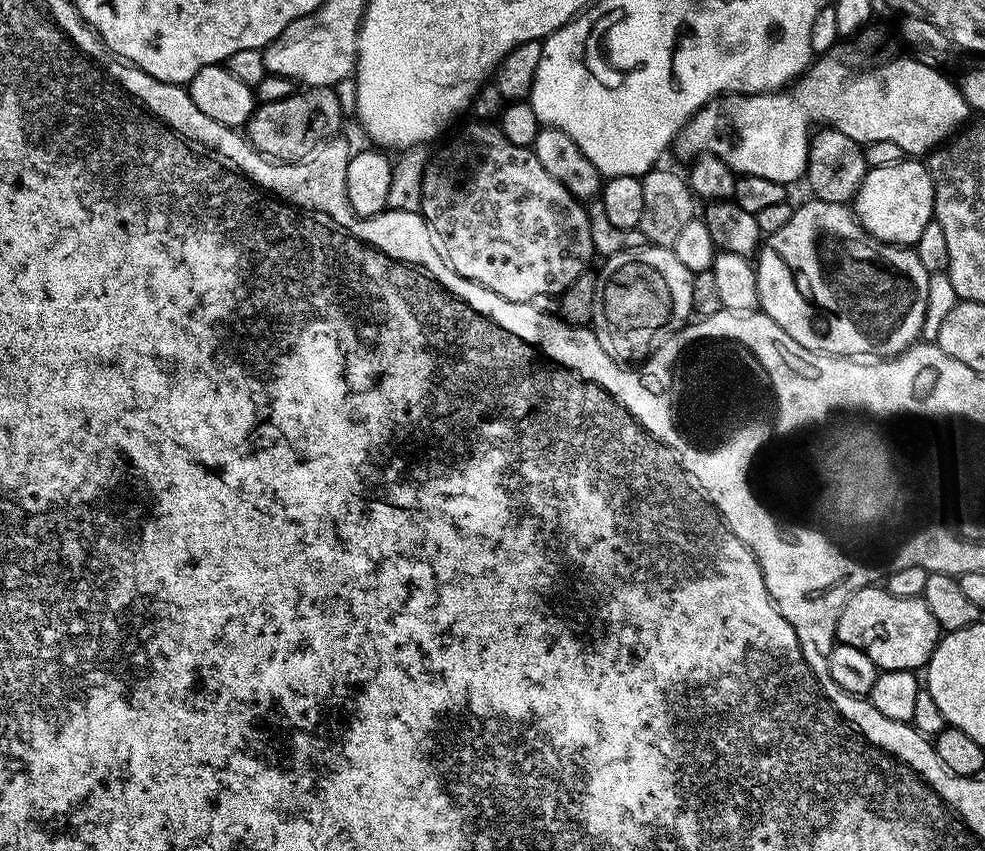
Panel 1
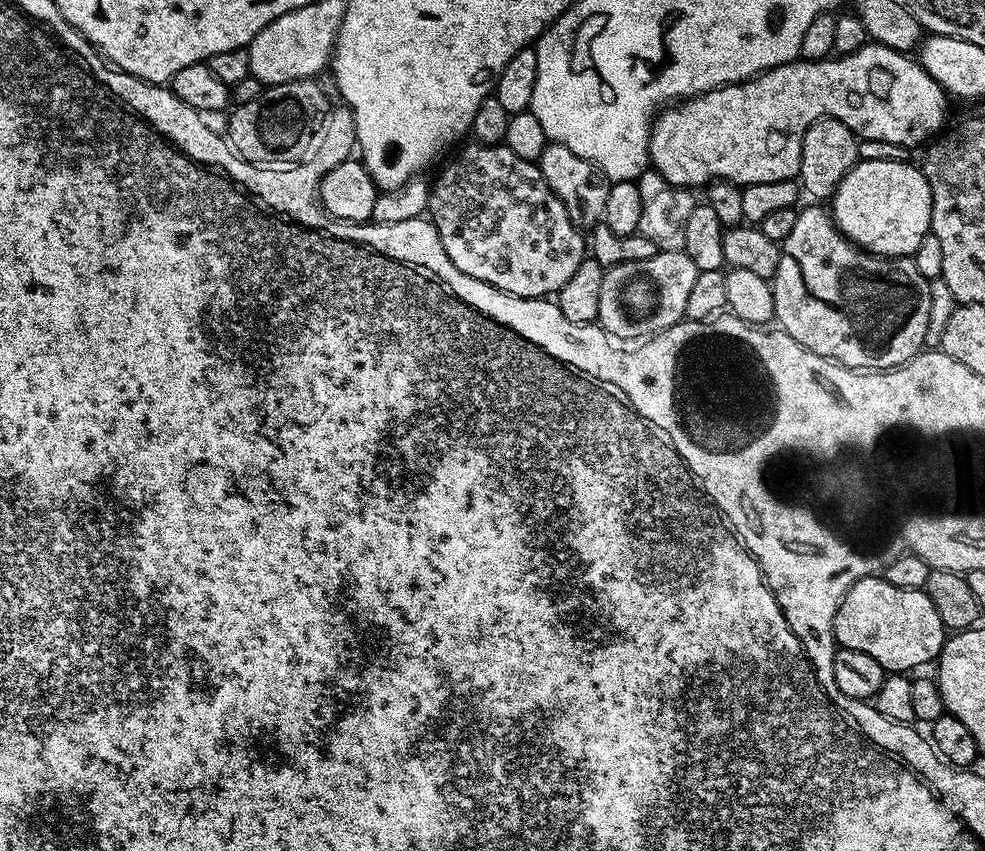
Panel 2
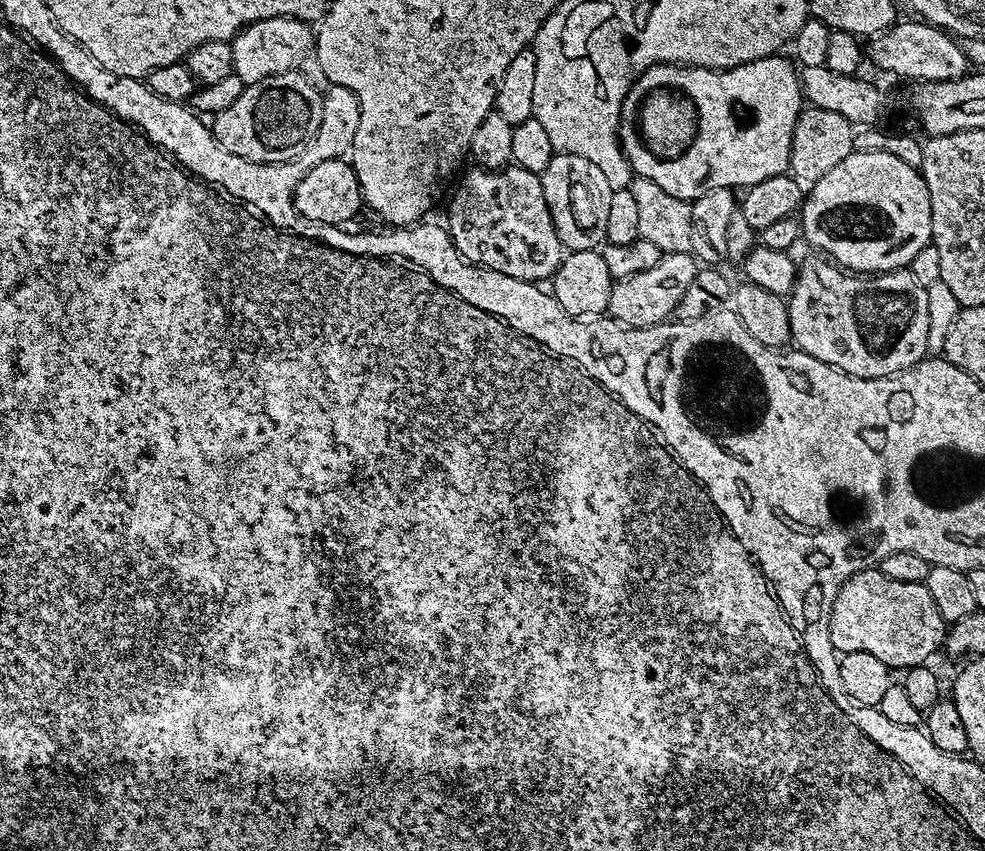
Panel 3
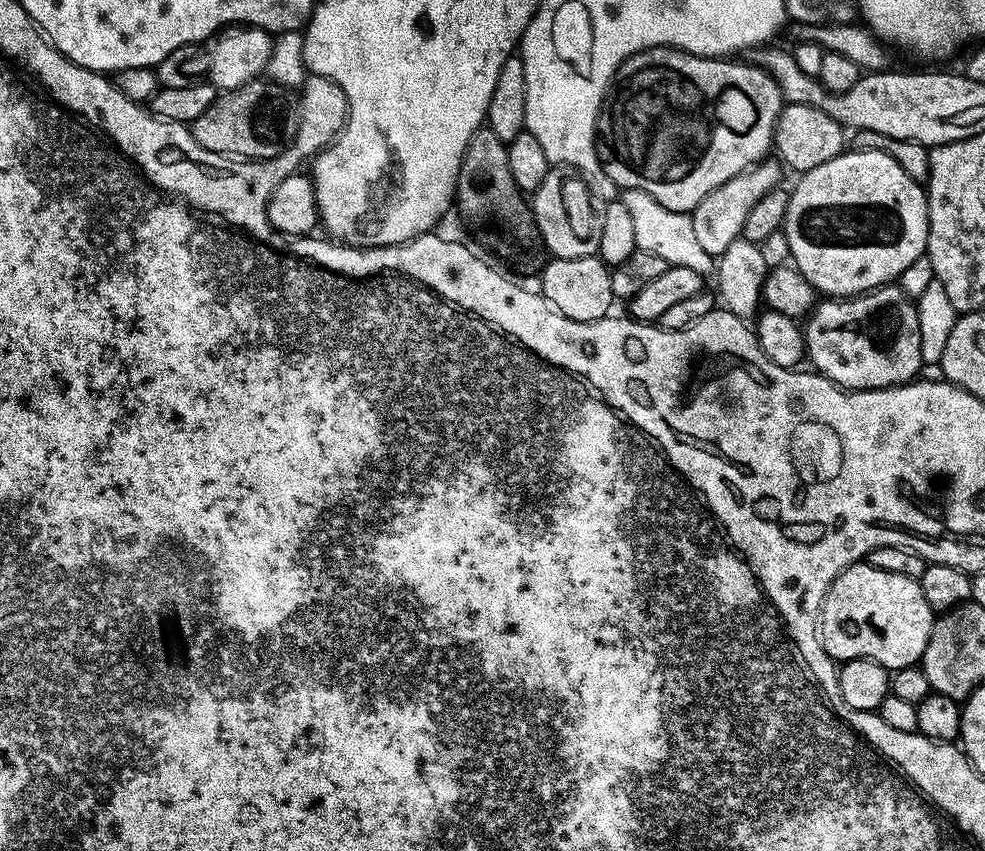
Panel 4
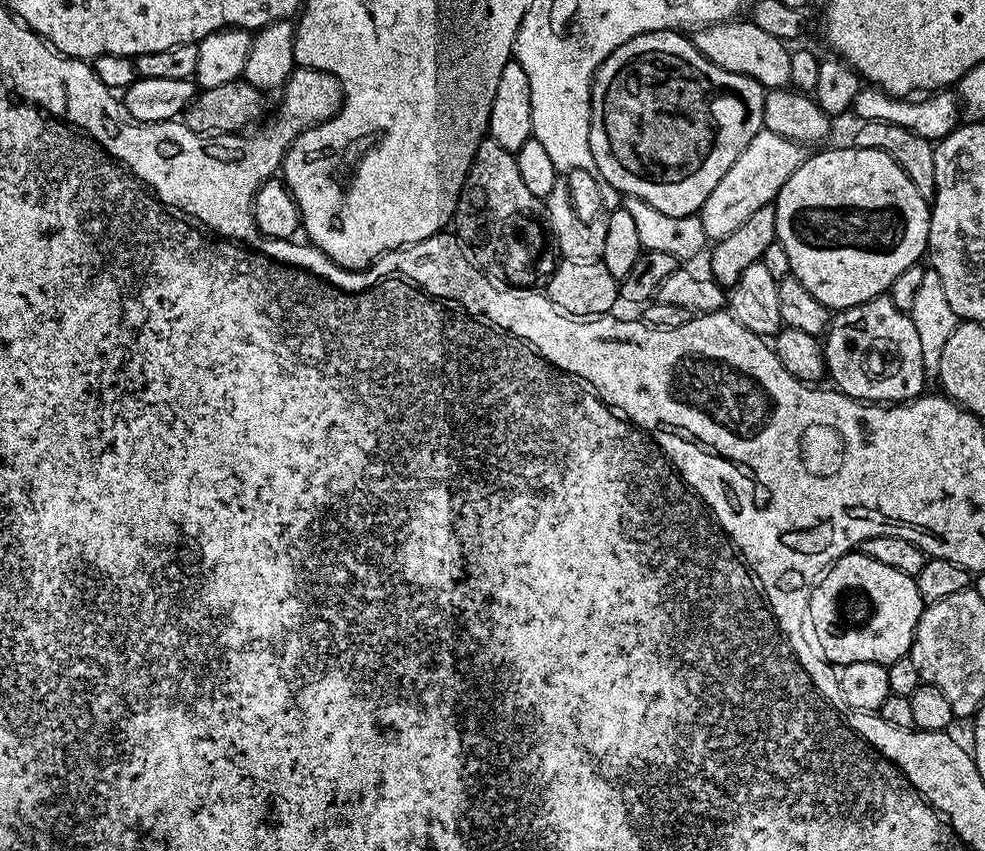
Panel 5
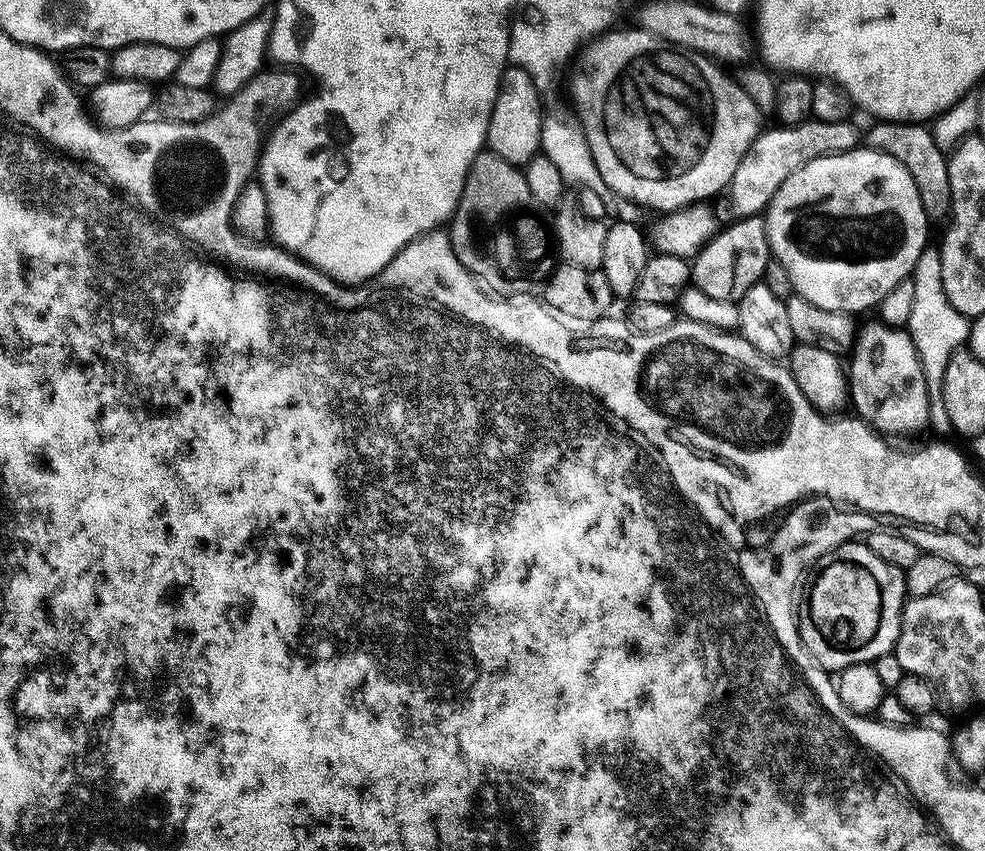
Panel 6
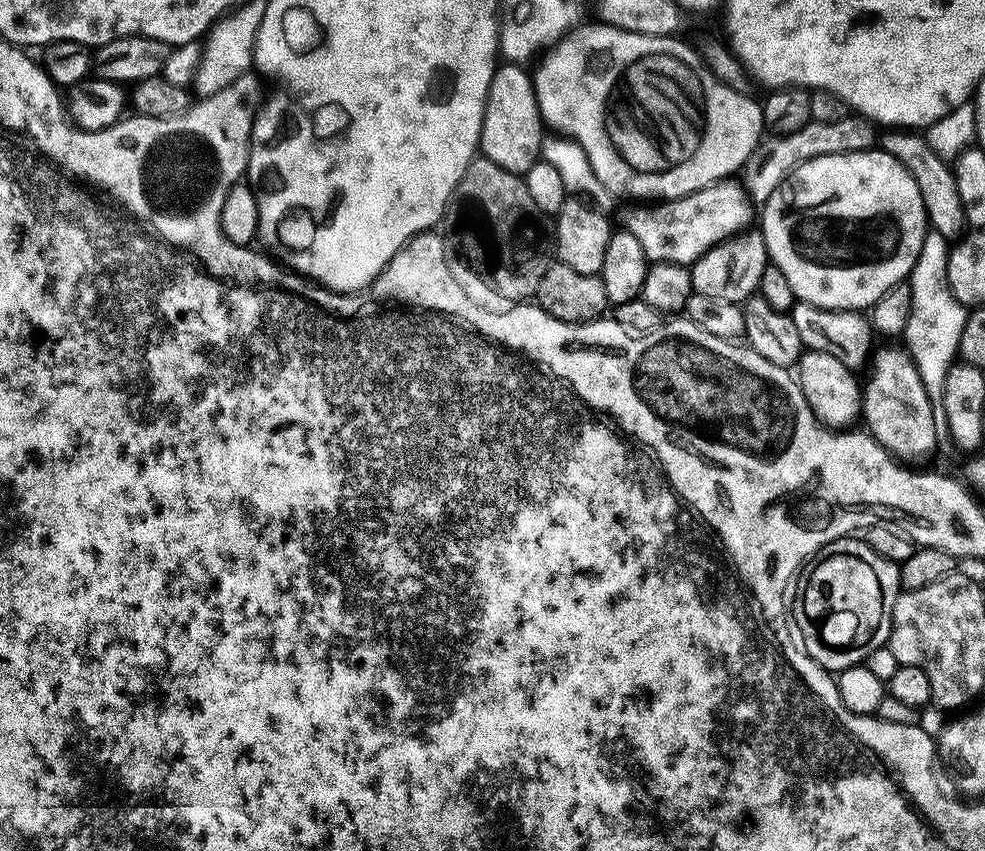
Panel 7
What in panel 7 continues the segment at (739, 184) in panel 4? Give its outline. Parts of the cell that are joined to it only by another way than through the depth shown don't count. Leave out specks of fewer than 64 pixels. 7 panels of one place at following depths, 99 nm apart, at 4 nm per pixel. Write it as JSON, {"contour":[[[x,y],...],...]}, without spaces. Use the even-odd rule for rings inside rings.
{"contour":[[[850,114],[842,118],[842,122],[818,122],[811,120],[802,130],[798,130],[789,136],[780,136],[773,139],[768,153],[764,157],[753,158],[746,165],[746,178],[744,177],[749,195],[757,205],[763,206],[770,198],[770,194],[779,186],[781,180],[785,180],[799,164],[807,160],[833,156],[834,154],[846,154],[847,152],[866,152],[875,149],[878,144],[877,125],[873,121],[859,115]]]}

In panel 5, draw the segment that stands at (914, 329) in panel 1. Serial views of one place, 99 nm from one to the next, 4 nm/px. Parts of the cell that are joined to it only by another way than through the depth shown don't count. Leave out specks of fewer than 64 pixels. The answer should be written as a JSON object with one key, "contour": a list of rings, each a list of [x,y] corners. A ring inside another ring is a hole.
{"contour":[[[887,295],[876,296],[853,308],[839,309],[831,317],[828,331],[822,340],[822,347],[824,367],[830,380],[832,376],[831,383],[850,398],[879,402],[887,406],[915,400],[925,391],[926,373],[922,362],[922,342],[918,338],[918,330],[914,330],[911,315],[898,310],[898,306],[894,306],[894,302]]]}

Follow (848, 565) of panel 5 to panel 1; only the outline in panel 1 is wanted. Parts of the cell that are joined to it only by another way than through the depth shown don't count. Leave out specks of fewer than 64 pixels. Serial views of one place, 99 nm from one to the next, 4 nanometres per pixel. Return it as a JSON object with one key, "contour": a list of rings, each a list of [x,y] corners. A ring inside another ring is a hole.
{"contour":[[[869,586],[860,588],[850,599],[844,601],[844,609],[838,618],[836,627],[836,638],[839,643],[849,644],[858,650],[862,650],[870,658],[870,662],[876,664],[880,670],[920,670],[927,665],[932,656],[932,651],[936,648],[936,643],[940,641],[942,630],[930,614],[926,602],[922,598],[896,598],[890,594],[887,587]]]}

